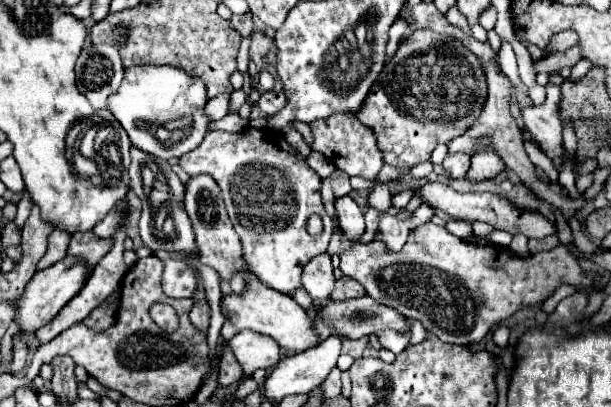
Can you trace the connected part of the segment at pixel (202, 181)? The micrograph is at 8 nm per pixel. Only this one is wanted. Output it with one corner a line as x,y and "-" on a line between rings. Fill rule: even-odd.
197,174
189,178
185,186
185,210
193,222
197,246
201,250
201,262
215,268
225,280
231,280
235,270
245,270
245,264
241,262
241,242
233,230
233,224
229,222
221,190
209,174

